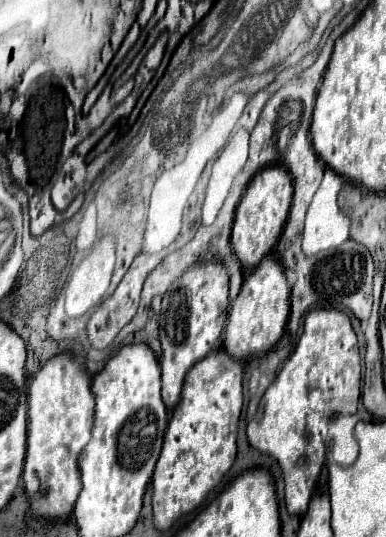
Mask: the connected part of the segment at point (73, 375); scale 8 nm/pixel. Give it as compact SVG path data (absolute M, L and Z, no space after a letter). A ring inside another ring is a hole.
M58 354L48 360L30 380L28 386L28 448L24 462L24 488L30 500L30 510L36 518L68 518L82 490L78 454L90 440L92 416L94 416L94 396L92 396L92 376L80 370L70 354Z

